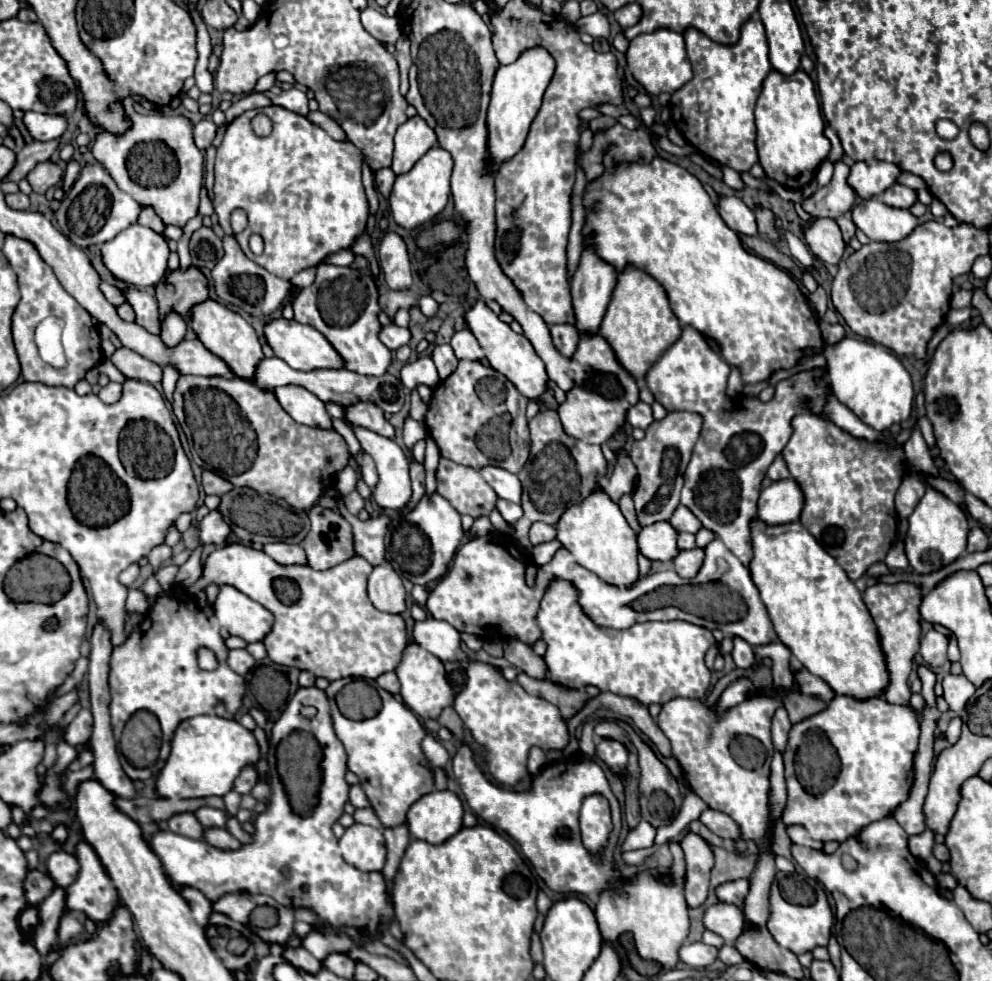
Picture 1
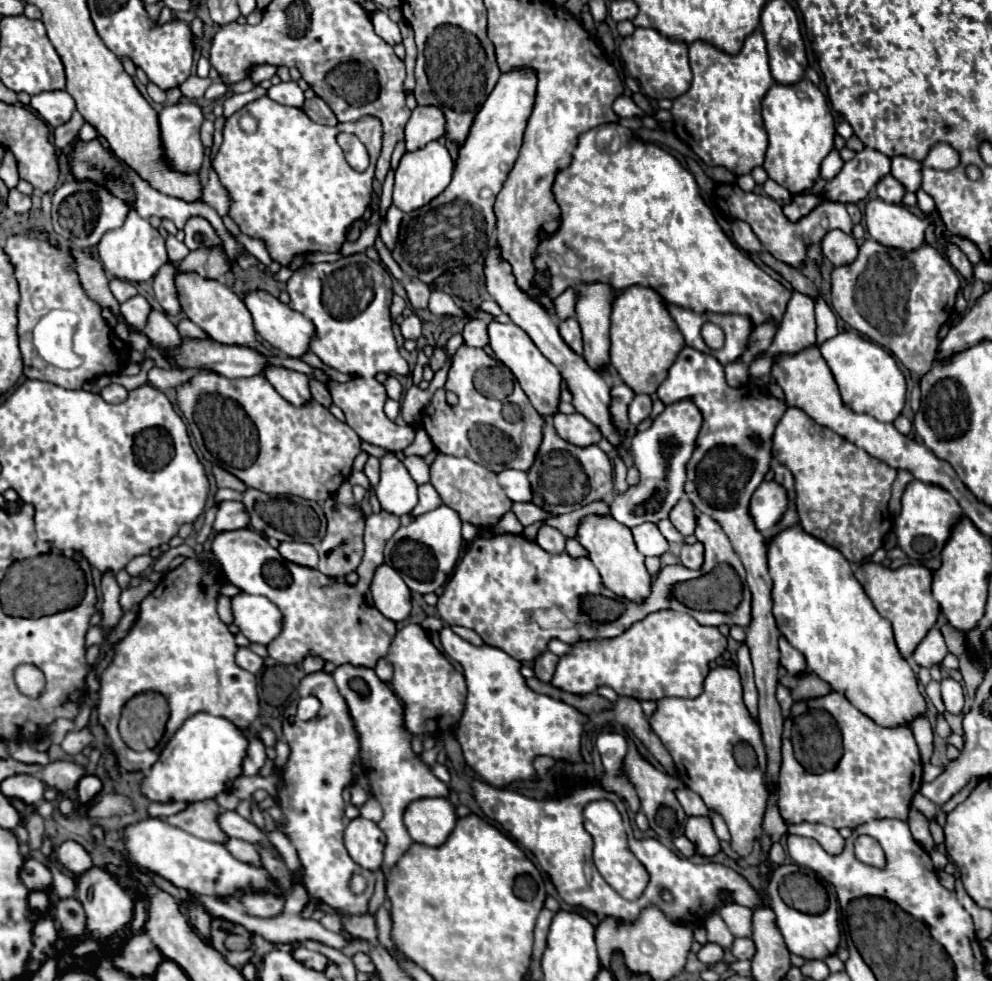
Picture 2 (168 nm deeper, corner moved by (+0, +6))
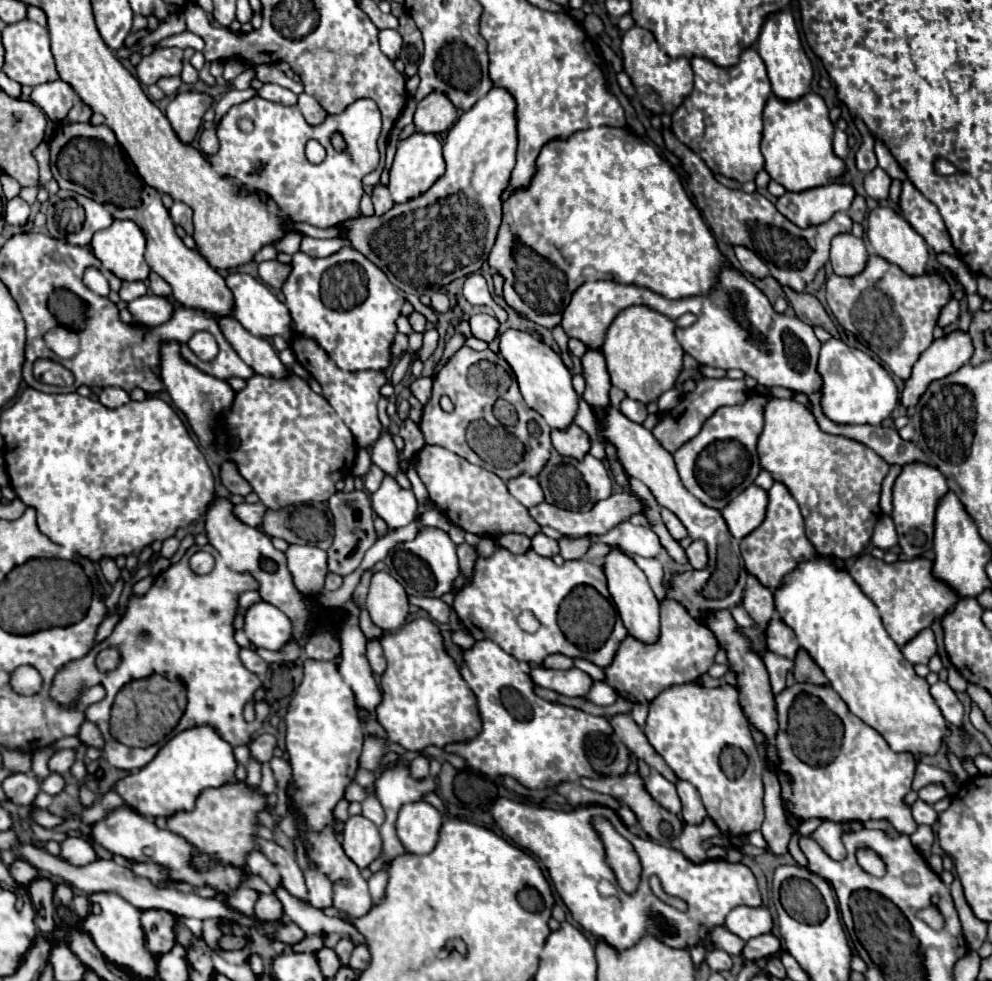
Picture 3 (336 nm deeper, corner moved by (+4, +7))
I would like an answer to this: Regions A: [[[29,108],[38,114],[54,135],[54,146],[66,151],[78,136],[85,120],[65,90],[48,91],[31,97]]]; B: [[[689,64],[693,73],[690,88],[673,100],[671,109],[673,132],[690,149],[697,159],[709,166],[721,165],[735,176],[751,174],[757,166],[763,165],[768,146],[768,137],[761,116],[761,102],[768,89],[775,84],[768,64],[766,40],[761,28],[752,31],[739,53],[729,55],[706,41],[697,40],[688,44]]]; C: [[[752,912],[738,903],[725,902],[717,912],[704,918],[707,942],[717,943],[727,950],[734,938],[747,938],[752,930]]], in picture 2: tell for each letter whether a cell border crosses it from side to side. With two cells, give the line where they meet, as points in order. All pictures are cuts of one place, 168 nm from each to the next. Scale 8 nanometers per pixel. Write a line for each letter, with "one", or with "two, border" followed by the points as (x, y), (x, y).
A: two, border (75, 109), (70, 118), (50, 129)
B: one
C: two, border (717, 911), (728, 930), (735, 937)

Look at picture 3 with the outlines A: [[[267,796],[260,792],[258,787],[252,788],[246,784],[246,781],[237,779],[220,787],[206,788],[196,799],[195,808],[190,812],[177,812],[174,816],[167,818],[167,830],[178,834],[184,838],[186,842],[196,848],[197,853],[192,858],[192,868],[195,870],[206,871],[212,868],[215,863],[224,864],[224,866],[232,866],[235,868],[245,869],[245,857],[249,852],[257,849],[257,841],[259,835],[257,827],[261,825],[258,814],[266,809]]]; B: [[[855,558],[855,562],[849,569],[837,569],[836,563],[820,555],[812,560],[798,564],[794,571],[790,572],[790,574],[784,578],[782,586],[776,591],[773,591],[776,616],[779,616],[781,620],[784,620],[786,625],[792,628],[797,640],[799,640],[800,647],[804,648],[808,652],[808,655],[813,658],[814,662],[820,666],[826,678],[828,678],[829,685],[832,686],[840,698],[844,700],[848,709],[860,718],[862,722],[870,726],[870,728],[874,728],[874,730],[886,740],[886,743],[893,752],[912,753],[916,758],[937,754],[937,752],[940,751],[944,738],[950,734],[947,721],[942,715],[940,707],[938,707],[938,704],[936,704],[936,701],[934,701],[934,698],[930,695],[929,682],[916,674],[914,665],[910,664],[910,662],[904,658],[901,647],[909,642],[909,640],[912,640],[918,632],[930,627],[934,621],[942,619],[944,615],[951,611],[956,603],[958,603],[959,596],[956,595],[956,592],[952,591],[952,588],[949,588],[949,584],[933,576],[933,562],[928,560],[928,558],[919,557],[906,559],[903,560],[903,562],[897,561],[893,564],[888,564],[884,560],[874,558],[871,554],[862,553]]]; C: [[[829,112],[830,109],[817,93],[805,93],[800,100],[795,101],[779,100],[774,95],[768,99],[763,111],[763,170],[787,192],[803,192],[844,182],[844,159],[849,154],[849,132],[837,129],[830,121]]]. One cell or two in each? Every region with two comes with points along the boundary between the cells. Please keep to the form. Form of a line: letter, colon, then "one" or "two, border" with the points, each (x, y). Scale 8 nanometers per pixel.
A: one
B: two, border (847, 569), (846, 571), (853, 581), (878, 610), (885, 631), (900, 647)
C: two, border (836, 128), (832, 137), (832, 148), (843, 159)

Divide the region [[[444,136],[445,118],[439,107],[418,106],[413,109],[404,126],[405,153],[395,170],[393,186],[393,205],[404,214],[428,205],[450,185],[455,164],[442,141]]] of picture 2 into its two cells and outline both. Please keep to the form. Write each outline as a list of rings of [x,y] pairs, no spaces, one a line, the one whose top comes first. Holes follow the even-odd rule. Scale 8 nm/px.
[[[418,106],[404,126],[405,152],[414,152],[445,136],[445,118],[439,107]]]
[[[437,140],[414,152],[405,152],[395,170],[393,205],[403,213],[410,213],[438,197],[450,185],[455,169],[454,161],[444,141]]]

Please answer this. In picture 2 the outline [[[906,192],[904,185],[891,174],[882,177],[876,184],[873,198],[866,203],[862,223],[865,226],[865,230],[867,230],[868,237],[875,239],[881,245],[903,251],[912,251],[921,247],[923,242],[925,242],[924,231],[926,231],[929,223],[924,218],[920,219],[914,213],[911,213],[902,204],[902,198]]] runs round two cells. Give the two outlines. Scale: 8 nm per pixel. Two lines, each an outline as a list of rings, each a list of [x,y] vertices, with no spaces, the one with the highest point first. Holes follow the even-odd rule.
[[[891,174],[882,177],[873,191],[874,195],[880,197],[881,200],[897,205],[902,204],[902,198],[906,192],[904,185],[900,181],[897,181]]]
[[[874,195],[865,209],[862,223],[868,237],[881,245],[912,251],[925,242],[924,231],[929,223],[911,213],[905,205],[888,203]]]

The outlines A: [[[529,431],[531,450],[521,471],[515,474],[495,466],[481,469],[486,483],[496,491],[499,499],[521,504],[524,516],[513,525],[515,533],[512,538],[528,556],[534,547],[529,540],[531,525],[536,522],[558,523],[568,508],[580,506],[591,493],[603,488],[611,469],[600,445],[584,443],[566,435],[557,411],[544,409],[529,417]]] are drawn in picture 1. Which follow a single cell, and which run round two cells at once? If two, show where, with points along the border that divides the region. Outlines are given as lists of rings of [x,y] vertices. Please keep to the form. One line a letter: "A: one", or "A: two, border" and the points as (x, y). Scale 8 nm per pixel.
A: two, border (517, 474), (522, 489), (521, 503)

